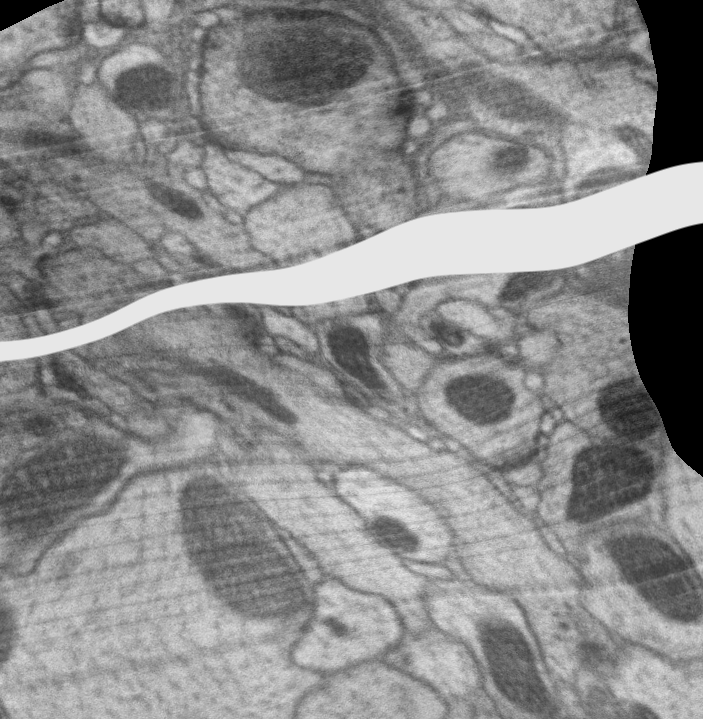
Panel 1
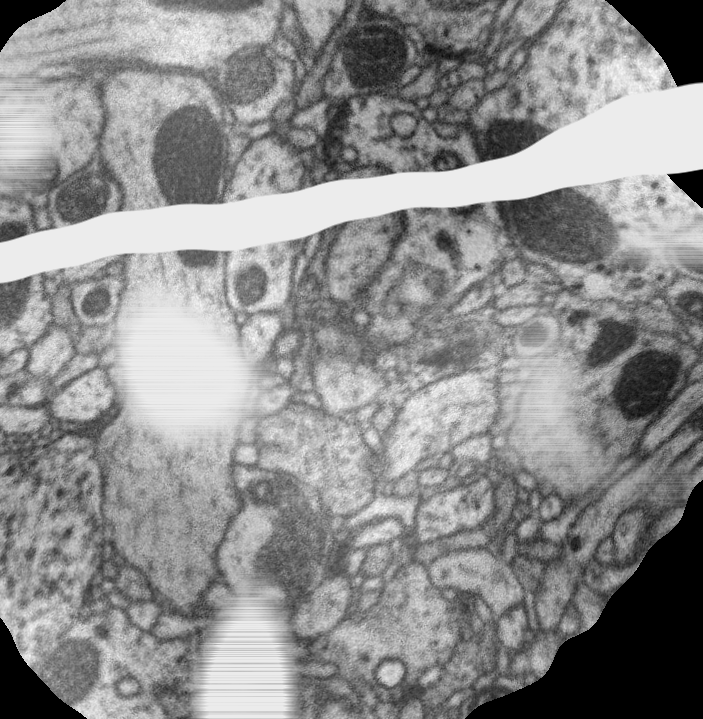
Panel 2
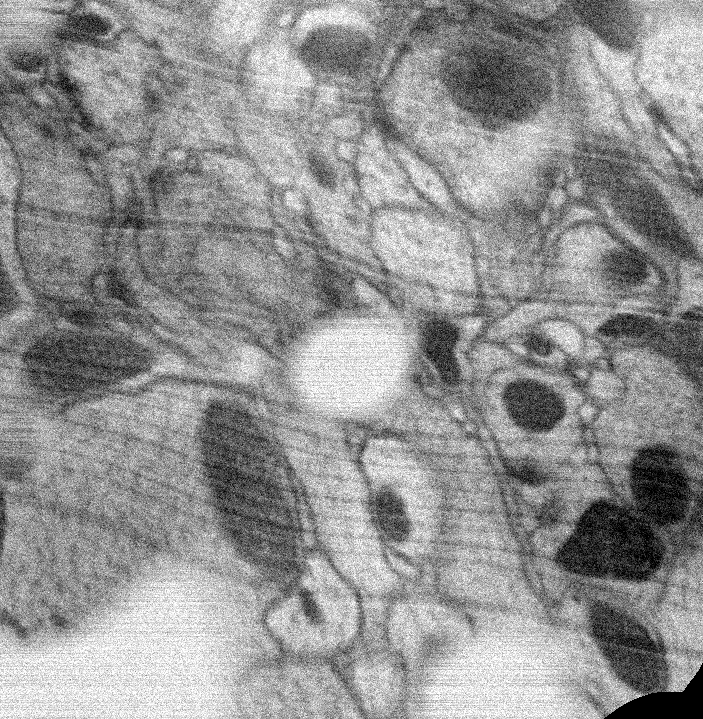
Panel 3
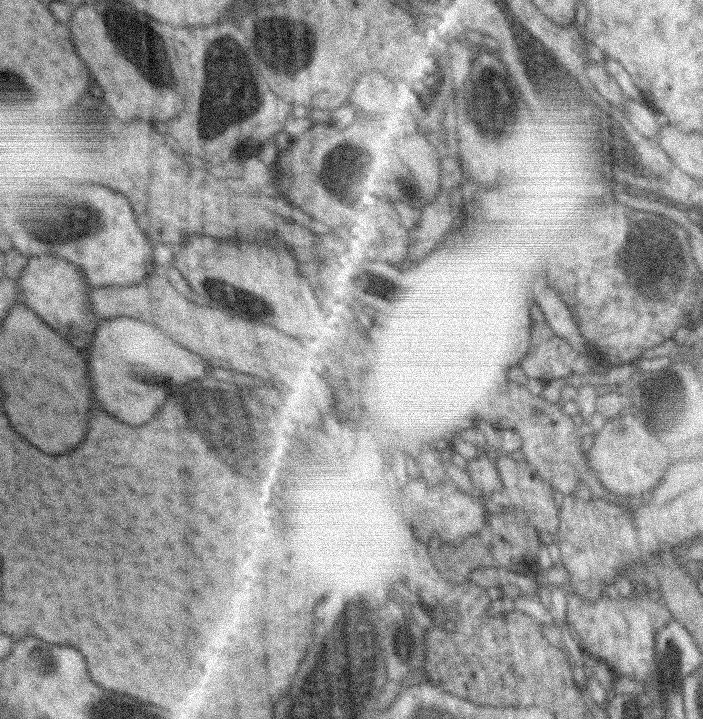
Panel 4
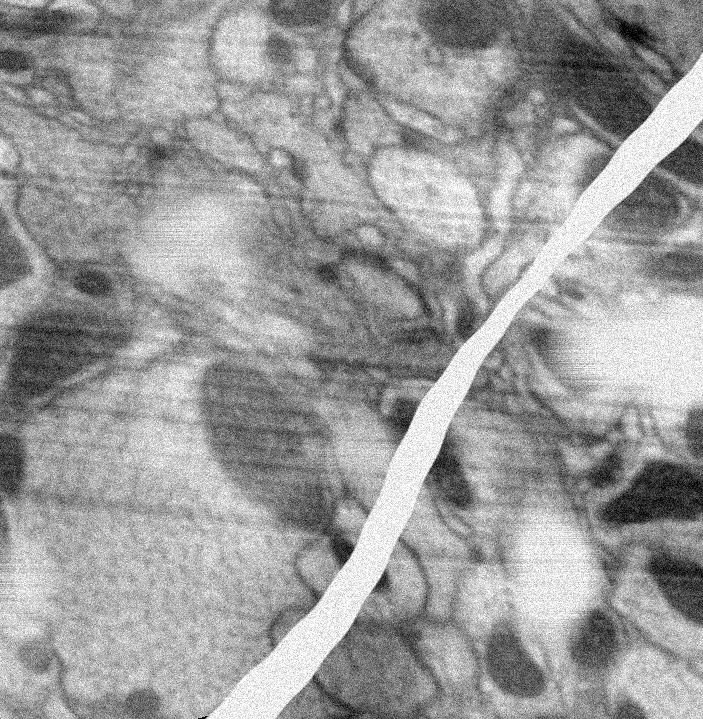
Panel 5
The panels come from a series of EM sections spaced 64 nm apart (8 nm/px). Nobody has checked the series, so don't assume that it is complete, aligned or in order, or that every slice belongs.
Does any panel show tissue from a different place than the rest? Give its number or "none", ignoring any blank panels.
2

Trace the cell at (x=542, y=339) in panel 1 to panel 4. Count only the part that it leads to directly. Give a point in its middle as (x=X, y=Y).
(x=371, y=91)

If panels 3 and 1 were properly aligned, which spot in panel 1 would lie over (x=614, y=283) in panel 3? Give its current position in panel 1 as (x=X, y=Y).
(x=498, y=179)

